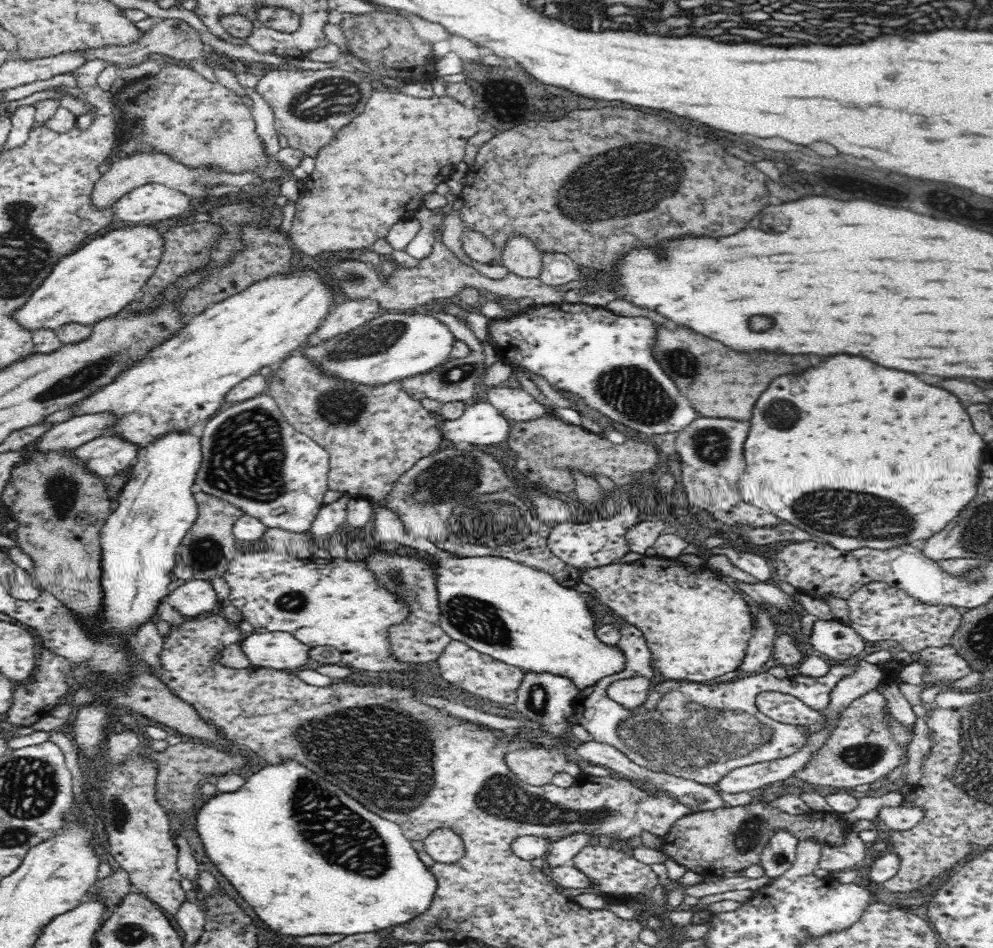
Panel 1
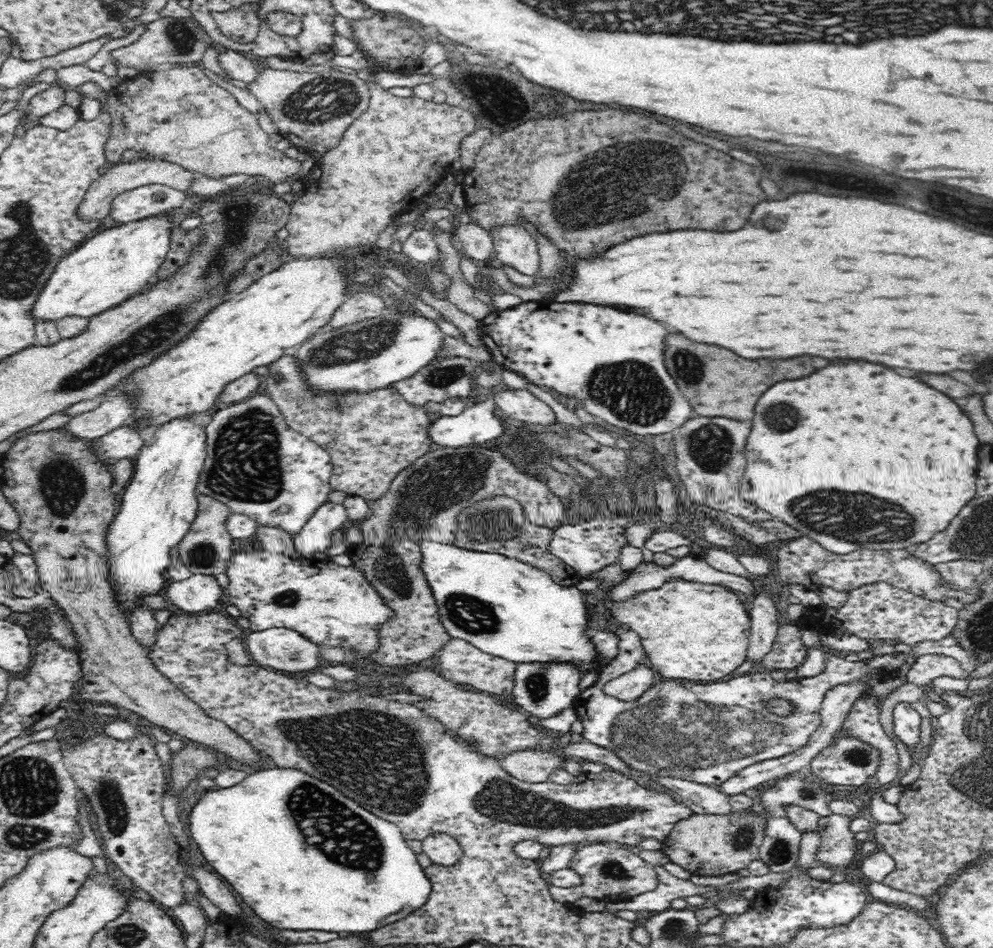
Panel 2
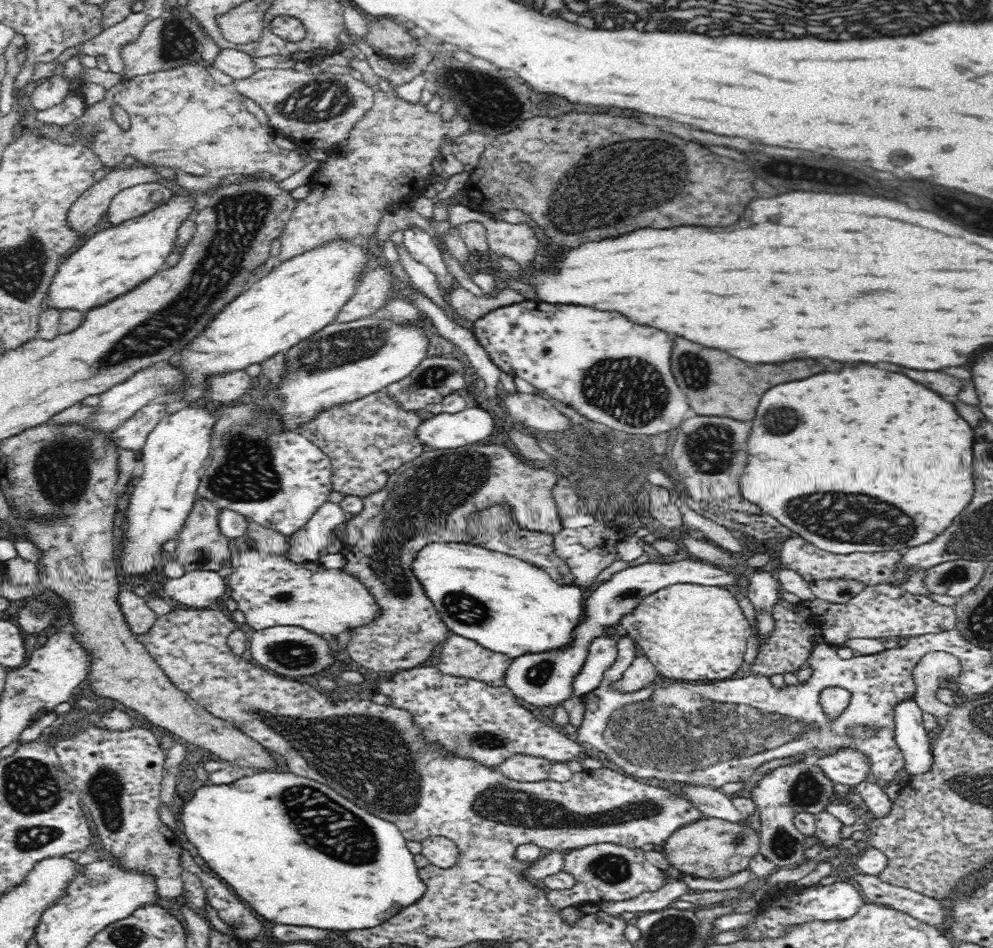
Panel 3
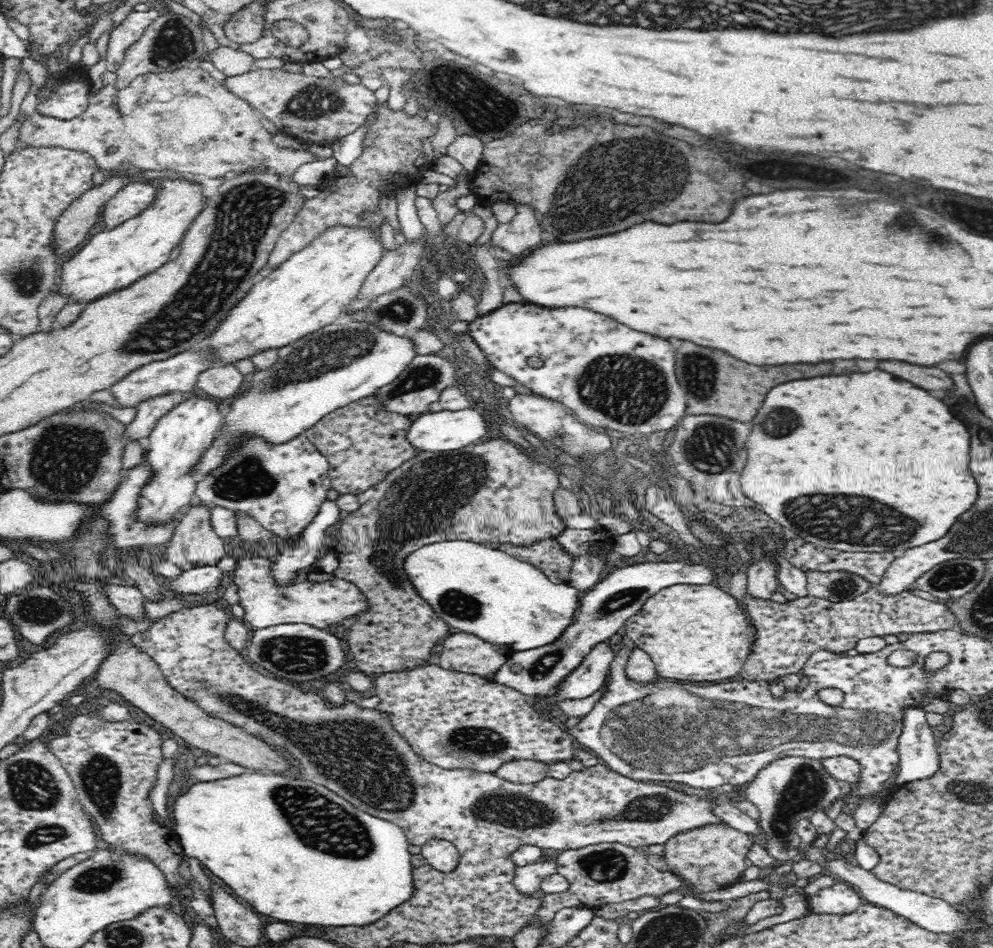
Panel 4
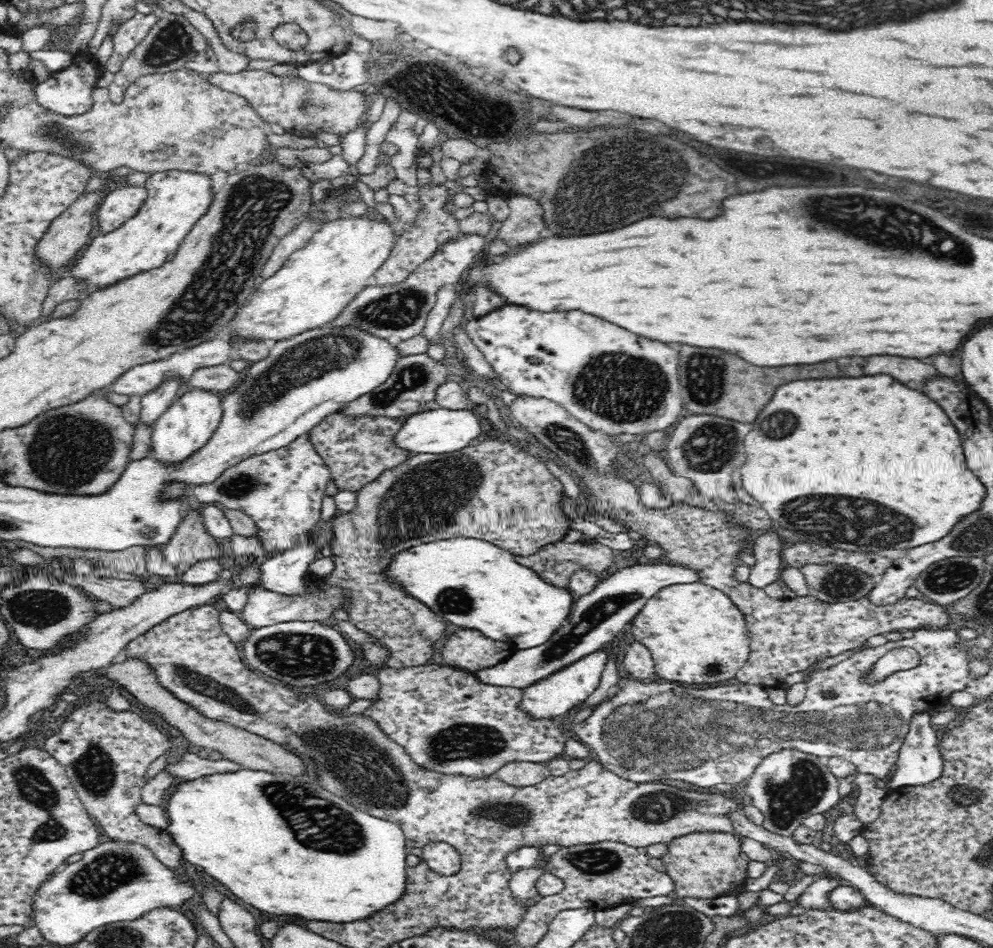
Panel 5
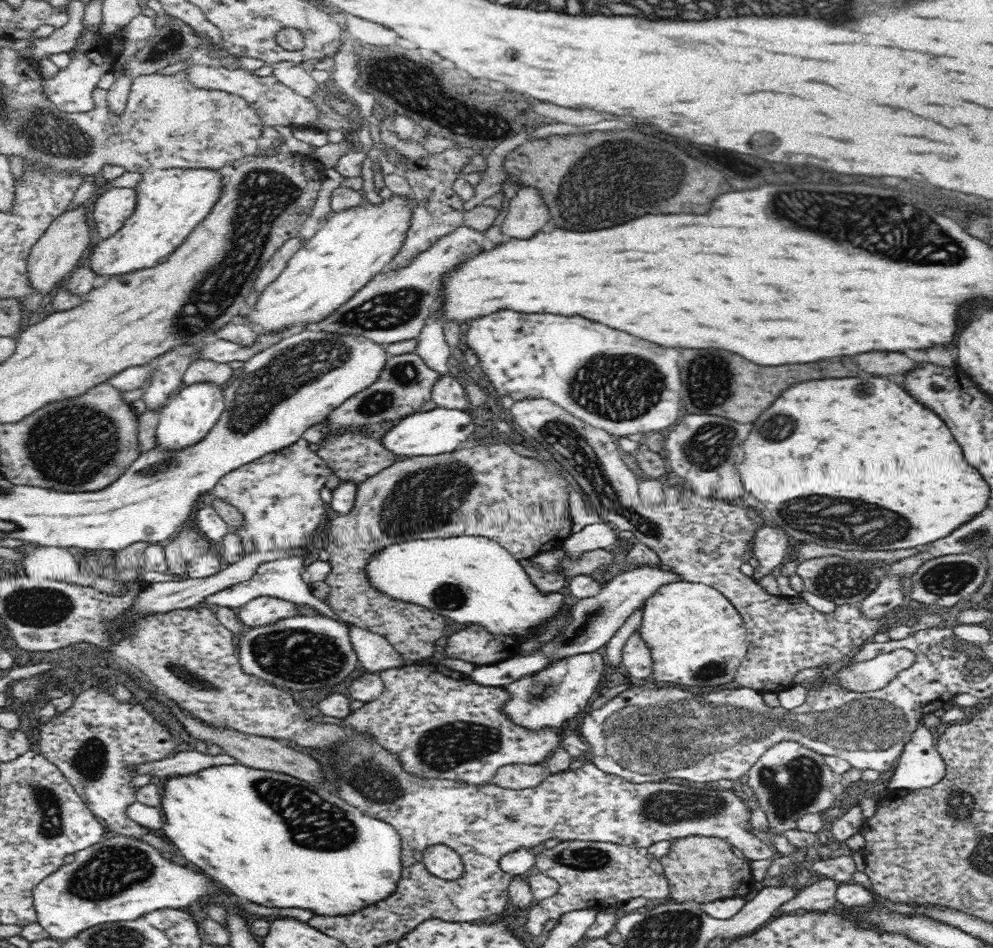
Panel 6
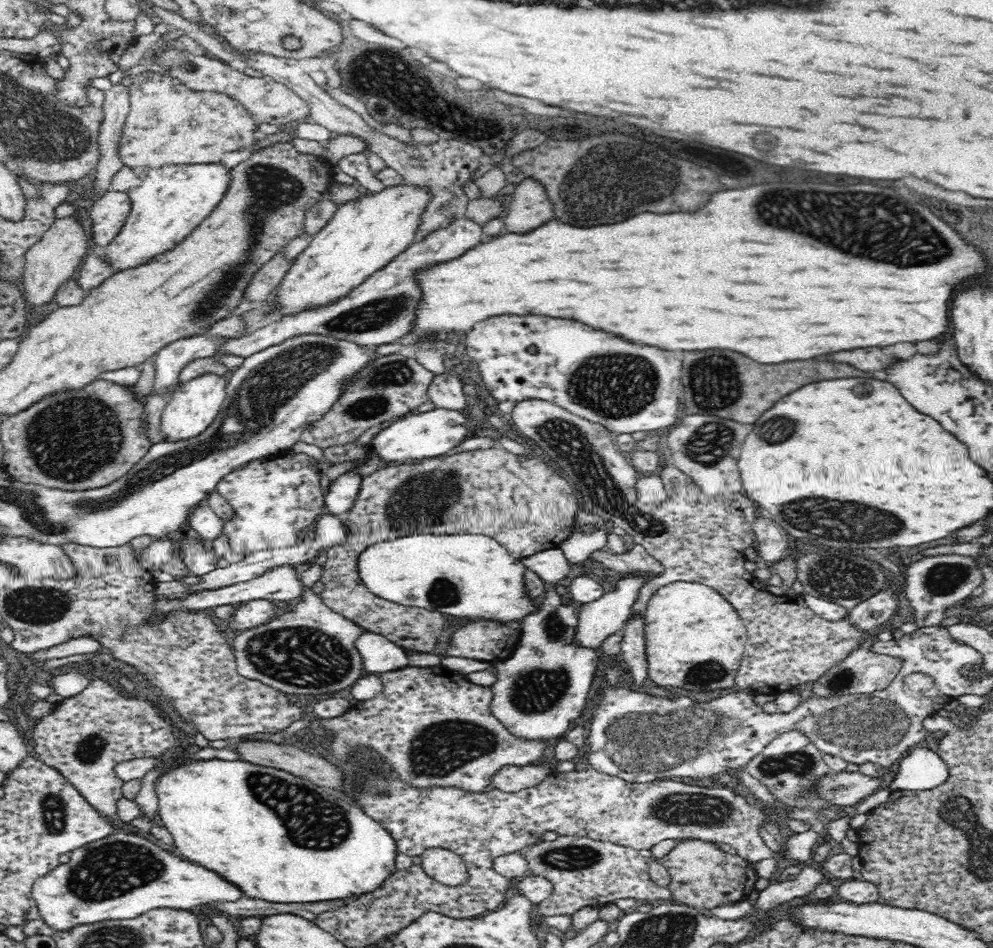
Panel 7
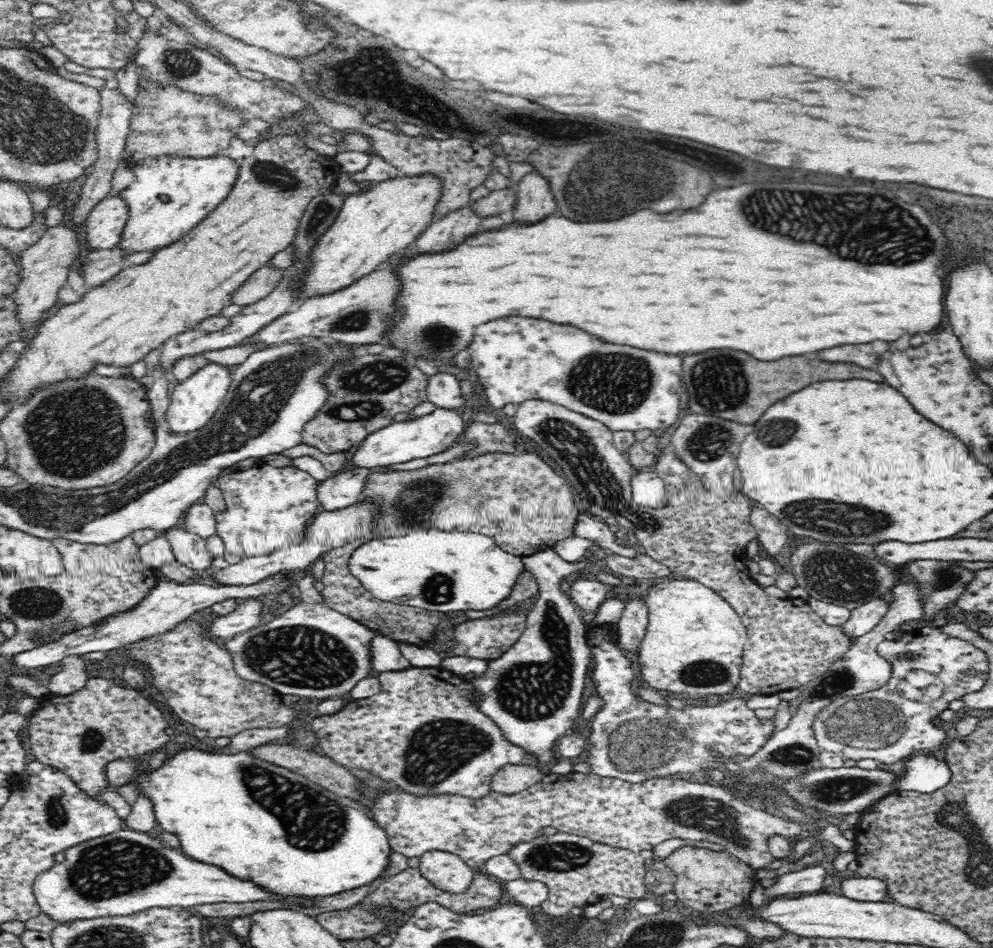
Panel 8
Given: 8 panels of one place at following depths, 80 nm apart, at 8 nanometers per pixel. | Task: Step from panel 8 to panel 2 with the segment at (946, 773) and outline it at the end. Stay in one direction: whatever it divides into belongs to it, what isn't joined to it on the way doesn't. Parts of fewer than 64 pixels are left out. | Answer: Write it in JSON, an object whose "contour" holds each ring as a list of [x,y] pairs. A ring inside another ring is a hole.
{"contour":[[[899,702],[893,709],[894,734],[911,749],[920,742],[921,717],[907,702]]]}

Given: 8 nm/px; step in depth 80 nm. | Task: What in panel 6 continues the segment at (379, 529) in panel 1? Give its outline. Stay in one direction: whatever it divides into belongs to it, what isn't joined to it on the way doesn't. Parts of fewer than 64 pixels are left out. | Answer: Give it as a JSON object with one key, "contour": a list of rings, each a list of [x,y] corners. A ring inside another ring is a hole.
{"contour":[[[456,535],[393,545],[371,559],[368,575],[372,585],[392,597],[422,605],[458,624],[481,626],[494,636],[510,636],[520,643],[540,638],[566,606],[564,594],[542,592],[509,550],[479,536]]]}

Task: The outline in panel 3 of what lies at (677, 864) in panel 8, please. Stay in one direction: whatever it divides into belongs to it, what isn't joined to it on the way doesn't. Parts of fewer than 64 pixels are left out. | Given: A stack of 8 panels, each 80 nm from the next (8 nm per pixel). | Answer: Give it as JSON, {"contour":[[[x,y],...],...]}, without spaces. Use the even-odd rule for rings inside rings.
{"contour":[[[702,817],[675,830],[663,846],[669,864],[684,875],[702,879],[722,880],[747,870],[749,861],[760,854],[760,836],[747,821],[738,823],[728,819]]]}

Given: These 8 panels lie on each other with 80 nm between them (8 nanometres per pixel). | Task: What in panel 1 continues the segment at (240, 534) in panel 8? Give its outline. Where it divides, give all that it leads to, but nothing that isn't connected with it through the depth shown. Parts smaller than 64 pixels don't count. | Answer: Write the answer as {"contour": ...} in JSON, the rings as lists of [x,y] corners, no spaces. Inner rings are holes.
{"contour":[[[261,394],[245,402],[229,404],[201,427],[202,458],[195,478],[200,490],[244,509],[244,514],[258,518],[269,528],[297,533],[310,530],[324,506],[324,494],[329,490],[329,454],[324,447],[288,423],[274,398]]]}

